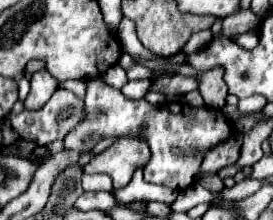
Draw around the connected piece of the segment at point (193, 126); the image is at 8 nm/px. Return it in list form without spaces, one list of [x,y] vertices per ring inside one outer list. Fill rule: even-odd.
[[[89,80],[87,82],[87,98],[85,98],[83,118],[65,136],[65,146],[67,148],[75,148],[81,154],[93,154],[93,150],[99,144],[99,140],[105,140],[105,138],[119,140],[121,136],[137,136],[137,138],[143,136],[143,140],[149,144],[151,154],[153,154],[151,162],[143,170],[145,172],[145,182],[161,184],[161,186],[167,186],[171,190],[185,190],[199,176],[199,164],[201,164],[203,152],[210,150],[215,144],[226,140],[231,132],[233,132],[233,124],[227,122],[227,118],[223,116],[221,110],[213,110],[213,108],[193,110],[193,108],[189,108],[183,102],[167,102],[167,104],[161,104],[161,106],[153,106],[153,104],[149,104],[145,100],[129,100],[129,98],[125,98],[117,88],[103,84],[103,80]],[[175,148],[183,148],[187,152],[187,156],[179,158],[175,154]]]

